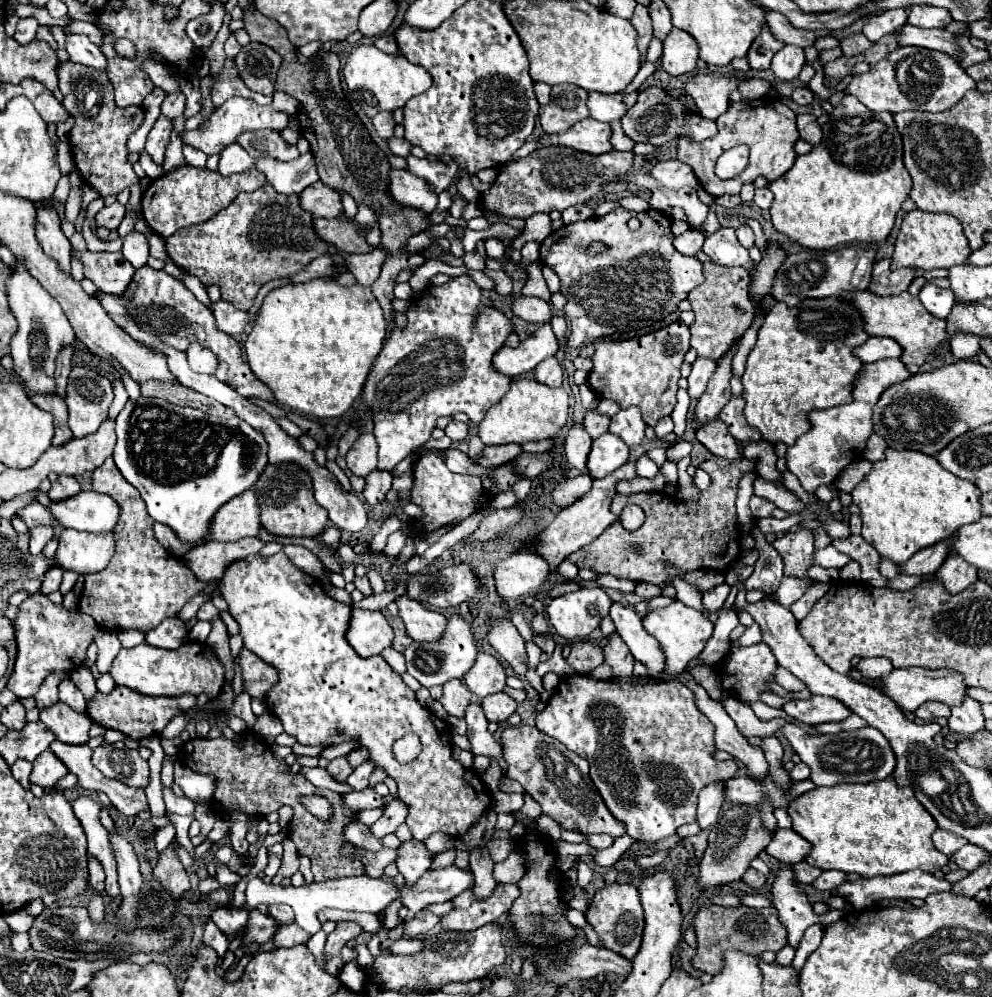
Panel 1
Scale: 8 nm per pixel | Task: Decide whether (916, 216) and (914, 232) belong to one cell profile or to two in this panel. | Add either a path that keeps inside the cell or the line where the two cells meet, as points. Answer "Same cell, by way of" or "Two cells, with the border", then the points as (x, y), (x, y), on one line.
Same cell, by way of (915, 231)

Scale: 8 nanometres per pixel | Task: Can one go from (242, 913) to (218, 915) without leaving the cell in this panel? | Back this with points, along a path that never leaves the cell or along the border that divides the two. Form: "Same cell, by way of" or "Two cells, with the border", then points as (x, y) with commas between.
Same cell, by way of (236, 920)

